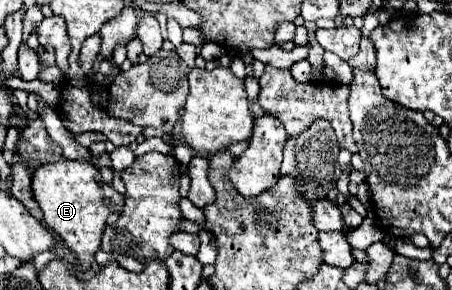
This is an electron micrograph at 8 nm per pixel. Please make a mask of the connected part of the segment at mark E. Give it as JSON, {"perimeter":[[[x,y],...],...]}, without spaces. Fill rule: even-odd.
{"perimeter":[[[61,158],[59,162],[39,164],[33,172],[33,194],[45,214],[45,224],[65,240],[81,260],[81,266],[93,264],[109,214],[119,214],[125,208],[125,198],[111,184],[101,182],[99,168],[89,160]]]}

